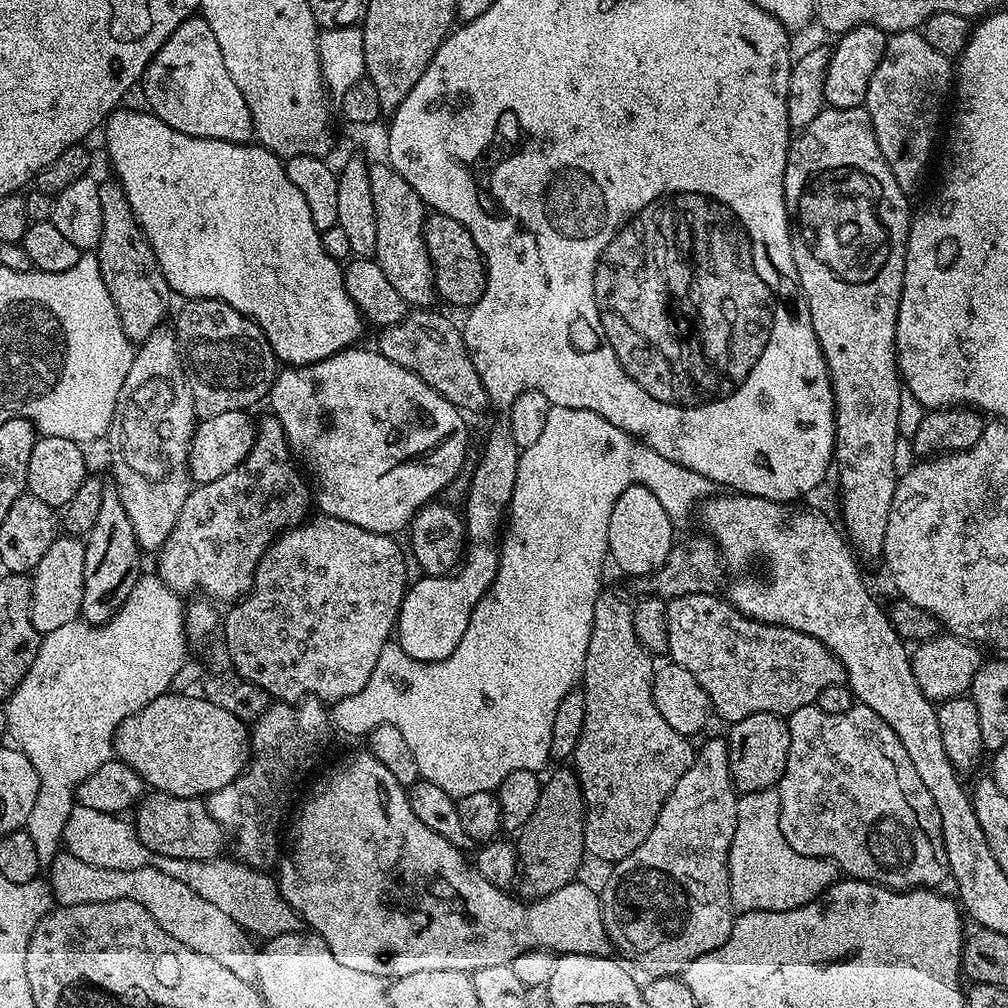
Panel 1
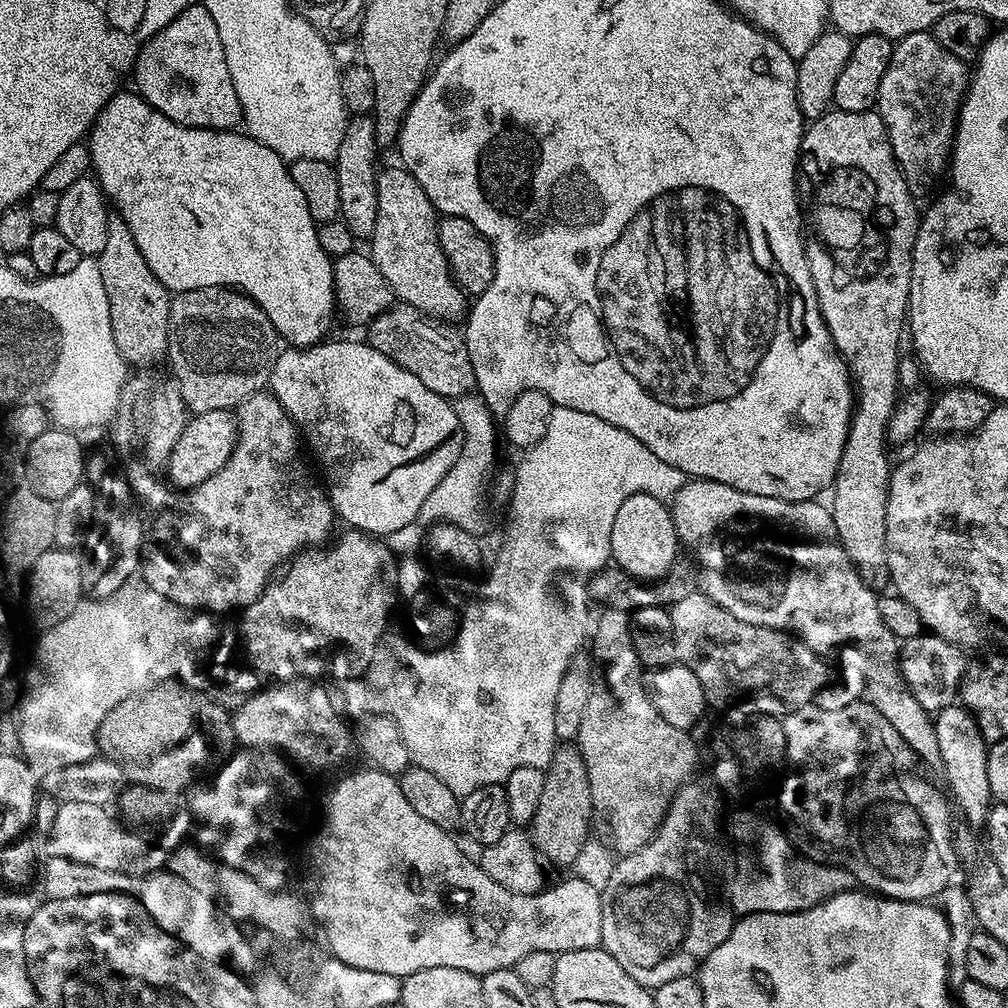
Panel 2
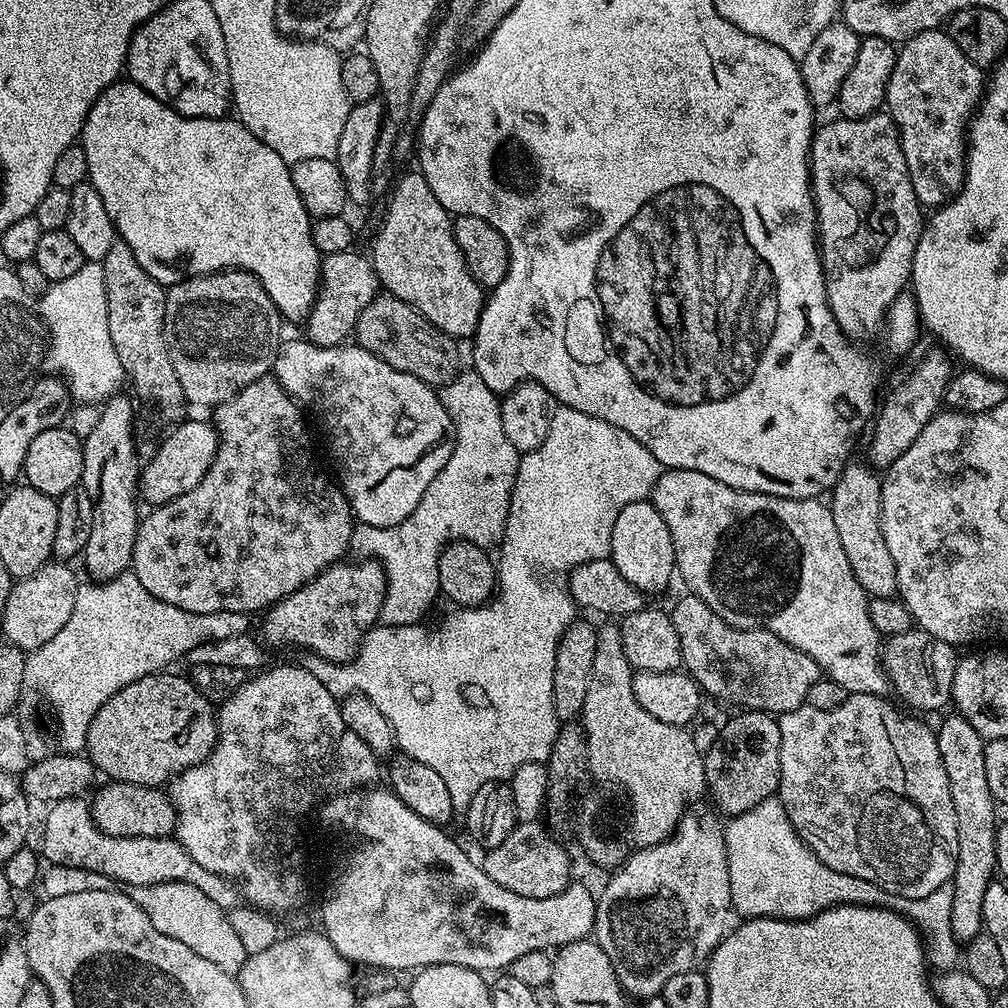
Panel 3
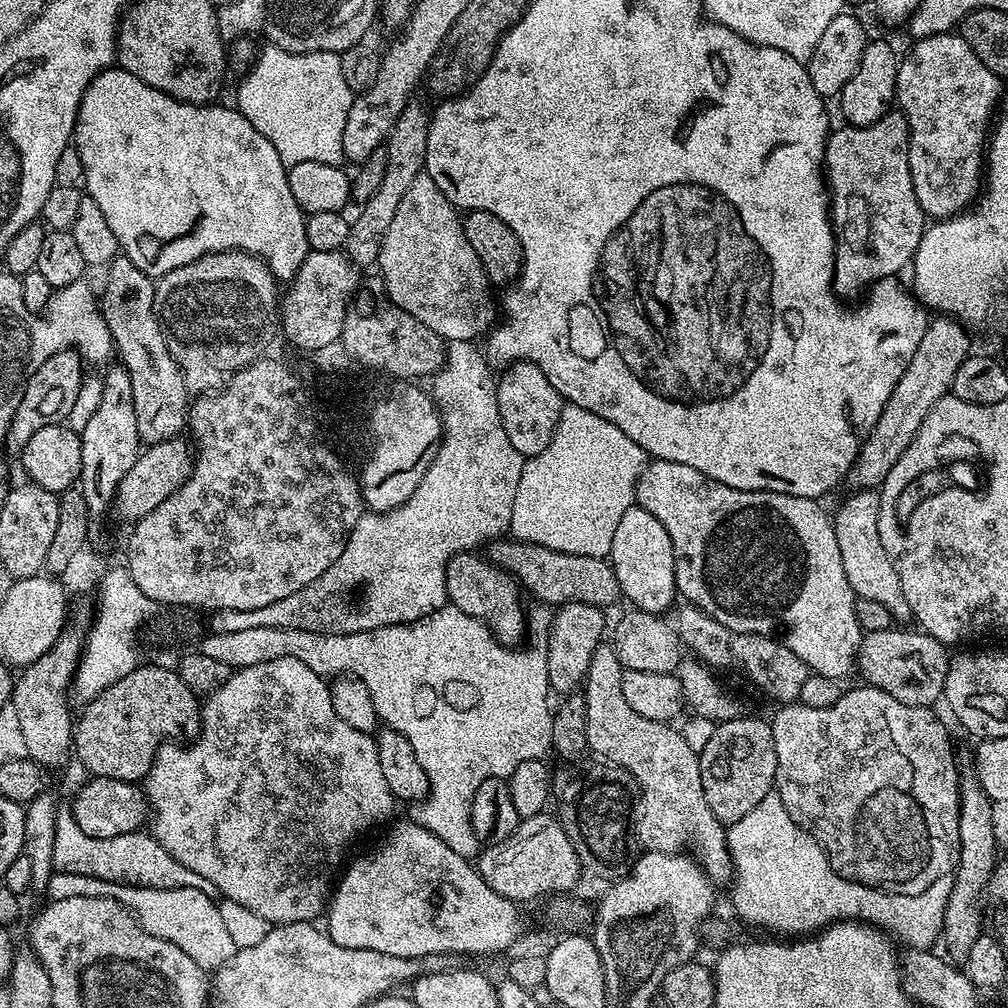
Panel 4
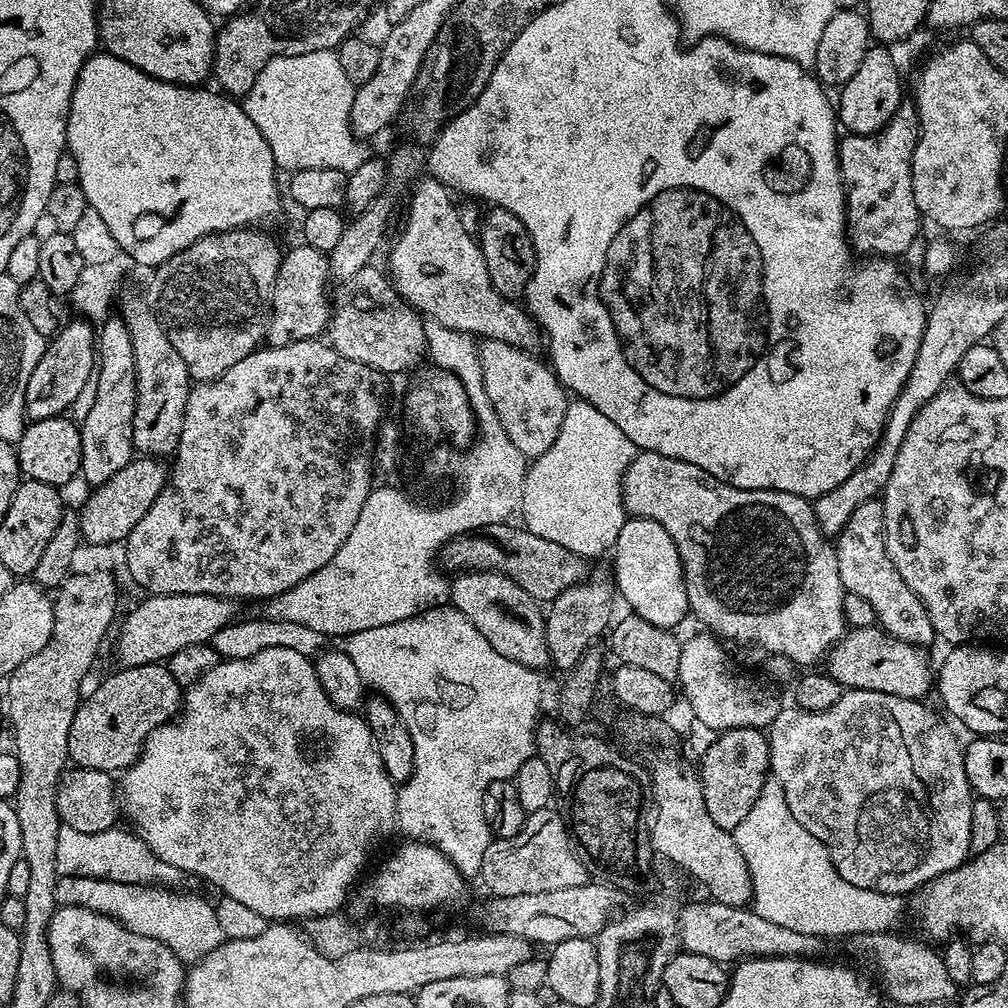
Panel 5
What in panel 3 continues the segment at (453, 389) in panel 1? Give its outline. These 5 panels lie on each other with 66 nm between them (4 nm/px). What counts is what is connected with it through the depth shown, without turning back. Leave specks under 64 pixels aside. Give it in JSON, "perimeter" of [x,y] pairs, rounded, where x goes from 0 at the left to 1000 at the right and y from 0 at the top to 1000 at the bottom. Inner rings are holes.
{"perimeter":[[[388,292],[374,293],[373,297],[367,300],[367,304],[363,304],[363,308],[359,308],[353,320],[351,337],[358,345],[367,347],[372,353],[379,355],[379,359],[383,359],[403,371],[411,371],[419,379],[430,383],[439,383],[446,380],[458,365],[456,349],[452,346],[453,338],[438,327],[432,325],[418,310],[412,310],[403,300],[399,300]]]}

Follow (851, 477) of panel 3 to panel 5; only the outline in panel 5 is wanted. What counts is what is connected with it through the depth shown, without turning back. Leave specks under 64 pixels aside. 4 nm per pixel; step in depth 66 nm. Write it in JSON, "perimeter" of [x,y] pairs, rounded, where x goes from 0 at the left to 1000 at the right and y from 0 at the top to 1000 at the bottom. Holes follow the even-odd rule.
{"perimeter":[[[872,495],[860,496],[843,510],[843,516],[828,533],[831,569],[838,587],[852,589],[867,601],[869,618],[887,633],[910,641],[921,641],[927,635],[923,611],[907,585],[895,577],[895,569],[887,562],[877,537],[877,502]]]}

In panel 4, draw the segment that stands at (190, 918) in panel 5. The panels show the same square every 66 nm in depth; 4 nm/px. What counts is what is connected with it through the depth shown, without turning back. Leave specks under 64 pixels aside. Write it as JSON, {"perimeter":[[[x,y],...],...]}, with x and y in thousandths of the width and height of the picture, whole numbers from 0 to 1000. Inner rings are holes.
{"perimeter":[[[53,864],[46,882],[49,894],[62,891],[97,891],[108,889],[113,891],[125,903],[129,903],[139,921],[145,923],[145,927],[153,927],[153,931],[165,931],[165,935],[173,935],[177,942],[188,946],[192,954],[202,961],[203,965],[213,965],[236,942],[236,936],[230,930],[222,909],[218,906],[217,896],[214,893],[204,891],[200,883],[188,883],[178,881],[177,883],[153,883],[152,881],[134,881],[124,877],[114,877],[111,873],[95,869],[86,869],[83,865],[60,865]]]}

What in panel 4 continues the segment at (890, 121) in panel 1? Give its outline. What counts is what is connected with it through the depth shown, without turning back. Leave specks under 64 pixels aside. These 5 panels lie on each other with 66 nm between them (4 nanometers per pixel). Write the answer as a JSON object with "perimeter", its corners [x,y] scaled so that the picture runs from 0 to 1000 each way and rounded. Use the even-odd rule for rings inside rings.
{"perimeter":[[[936,32],[935,34],[927,34],[926,36],[914,36],[906,44],[909,45],[898,56],[896,53],[895,59],[891,63],[887,103],[901,122],[901,160],[903,161],[903,173],[907,181],[907,192],[911,196],[911,204],[917,210],[918,215],[938,218],[941,214],[951,214],[953,210],[957,209],[971,195],[974,189],[974,180],[978,175],[978,140],[982,134],[982,124],[985,122],[986,112],[993,102],[991,99],[994,79],[993,76],[986,73],[986,69],[980,68],[970,59],[970,54],[966,54],[966,50],[962,50],[962,46],[958,46],[958,42],[951,34]]]}

